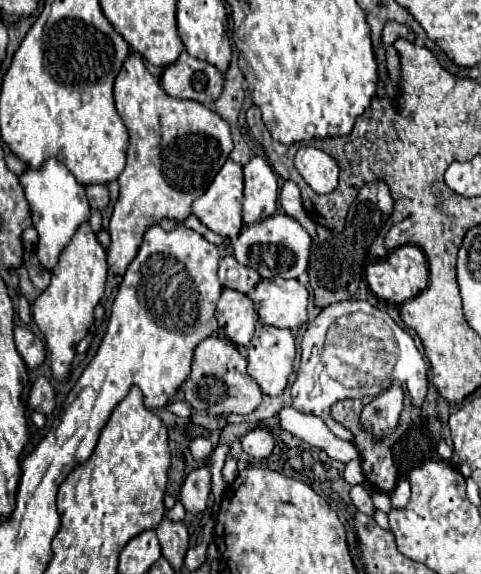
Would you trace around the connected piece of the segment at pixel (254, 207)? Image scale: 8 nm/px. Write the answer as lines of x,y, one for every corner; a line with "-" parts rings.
252,157
244,165
244,223
252,225
276,211
278,177
270,163
262,157

